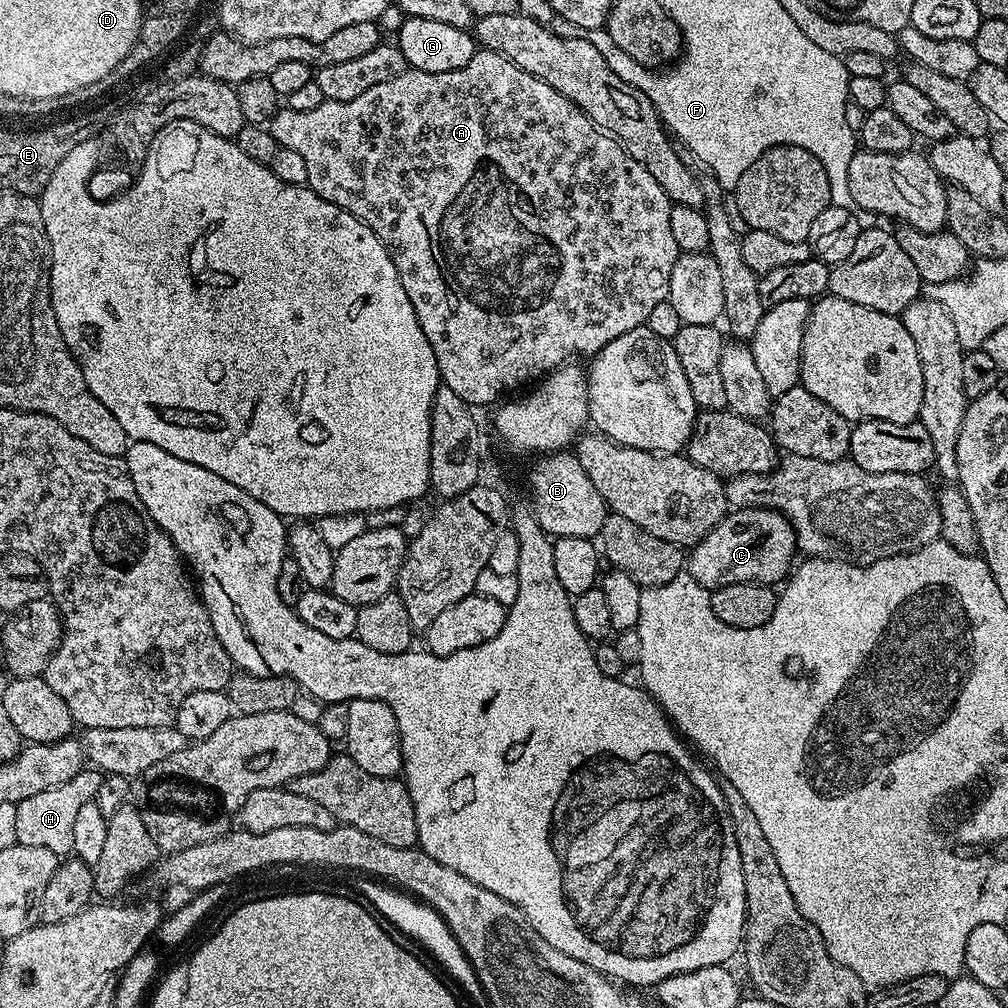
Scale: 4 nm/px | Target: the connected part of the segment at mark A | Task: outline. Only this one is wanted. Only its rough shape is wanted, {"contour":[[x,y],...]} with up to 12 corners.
{"contour":[[502,54],[266,127],[473,406],[668,299],[673,203]]}

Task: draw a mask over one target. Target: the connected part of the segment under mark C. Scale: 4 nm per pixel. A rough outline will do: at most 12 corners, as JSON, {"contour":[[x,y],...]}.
{"contour":[[737,508],[687,553],[709,590],[776,586],[796,535],[773,508]]}

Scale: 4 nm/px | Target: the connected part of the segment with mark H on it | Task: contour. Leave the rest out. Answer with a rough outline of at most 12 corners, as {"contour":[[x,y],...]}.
{"contour":[[104,775],[70,782],[16,805],[16,843],[57,858],[72,852],[76,816]]}

